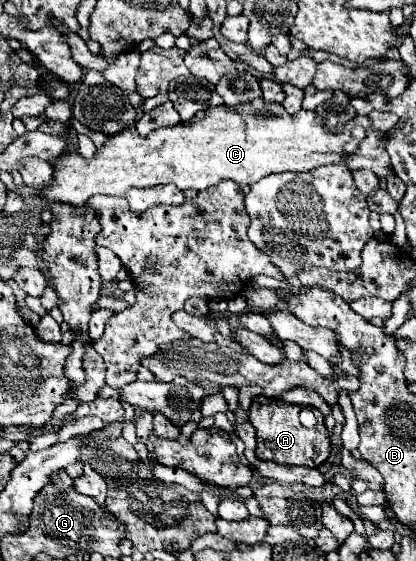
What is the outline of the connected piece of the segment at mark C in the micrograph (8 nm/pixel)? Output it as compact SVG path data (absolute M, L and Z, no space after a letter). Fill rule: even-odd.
M263 98L239 104L239 106L211 106L199 114L195 114L189 122L179 122L179 126L171 128L159 128L151 132L147 138L139 136L135 128L127 128L115 136L109 136L105 146L95 152L93 160L81 158L77 152L61 154L57 160L53 160L53 182L45 192L35 192L29 186L23 186L19 194L29 206L45 206L49 202L71 202L73 206L83 206L93 194L107 194L107 196L125 196L129 188L149 188L159 184L175 184L179 190L205 190L213 184L217 184L221 178L231 178L241 184L255 184L267 174L279 174L279 172L307 172L311 168L323 166L323 164L339 164L347 162L349 170L371 170L377 178L387 178L393 174L389 154L385 150L387 146L387 132L375 130L369 116L355 116L351 122L343 124L339 132L327 132L323 120L313 110L299 110L297 114L287 114L287 110L281 104L265 102ZM361 126L365 130L365 138L359 142L357 150L351 154L343 152L345 142L351 140L351 132Z

